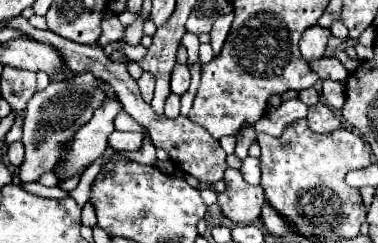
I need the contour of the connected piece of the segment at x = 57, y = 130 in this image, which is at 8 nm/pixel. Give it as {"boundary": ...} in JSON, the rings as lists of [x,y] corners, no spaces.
{"boundary":[[[76,73],[64,81],[50,83],[42,93],[36,93],[26,107],[24,115],[24,135],[22,143],[26,147],[26,157],[20,165],[18,177],[22,183],[34,183],[46,171],[52,171],[60,159],[60,153],[72,141],[72,135],[92,119],[94,111],[106,101],[104,81],[92,73]]]}

